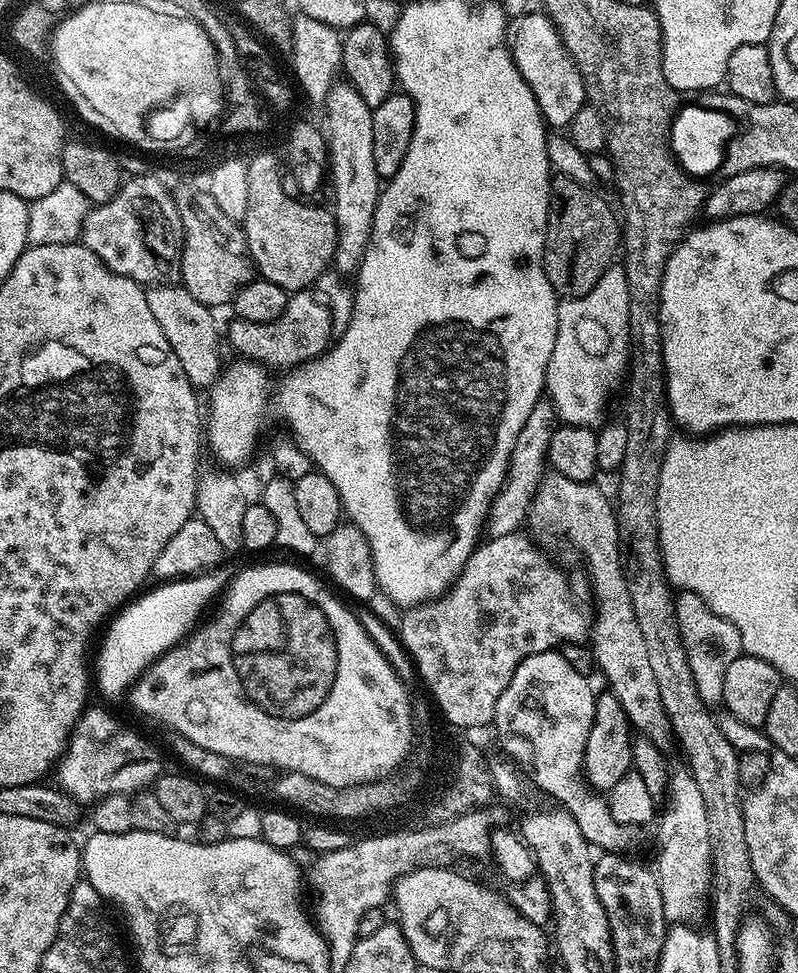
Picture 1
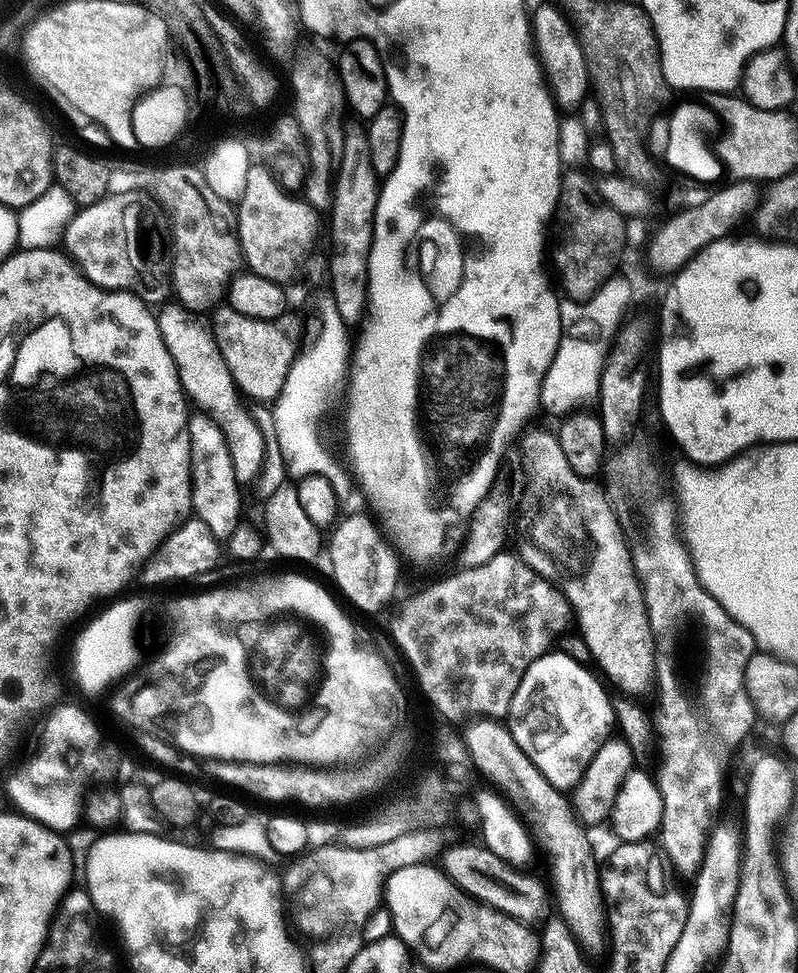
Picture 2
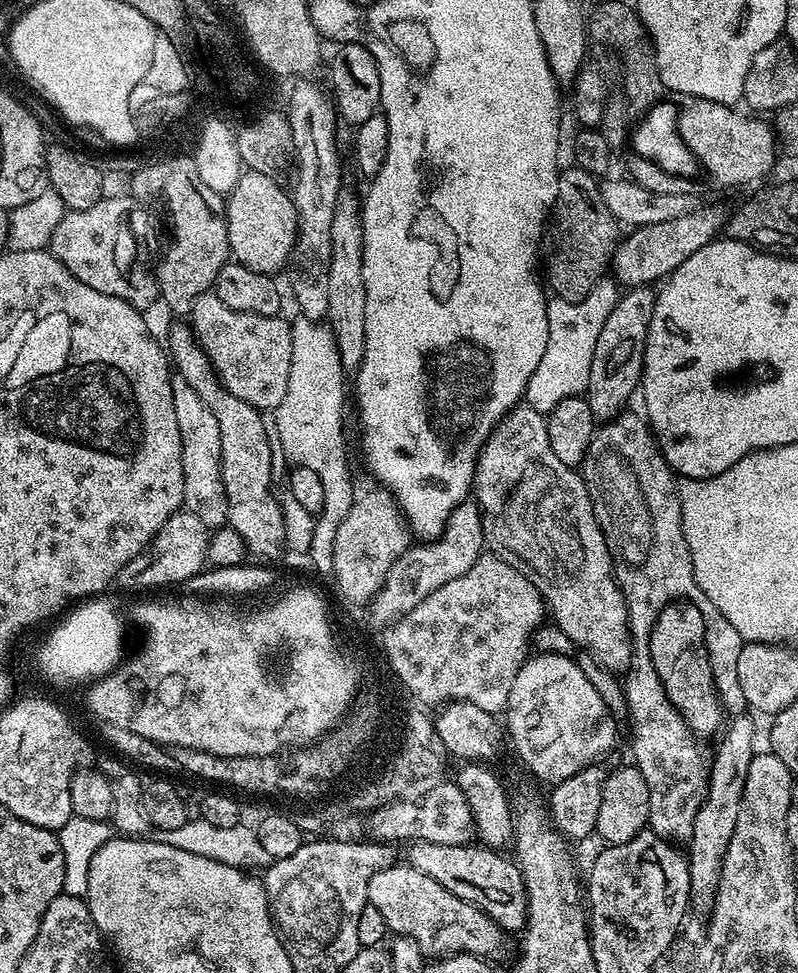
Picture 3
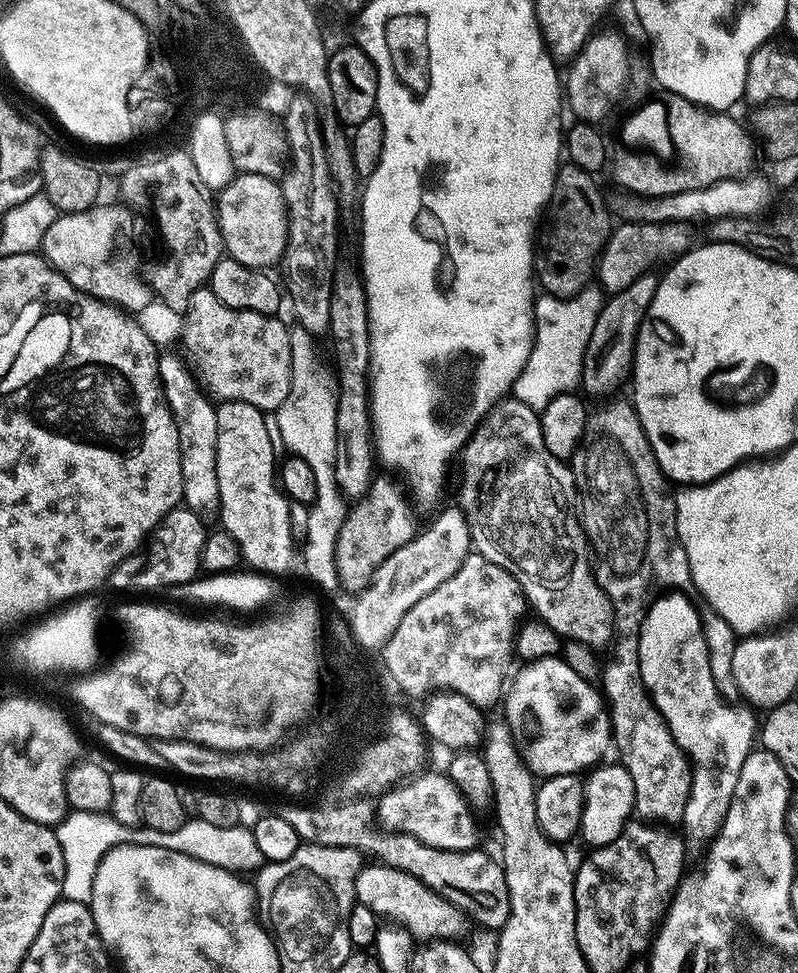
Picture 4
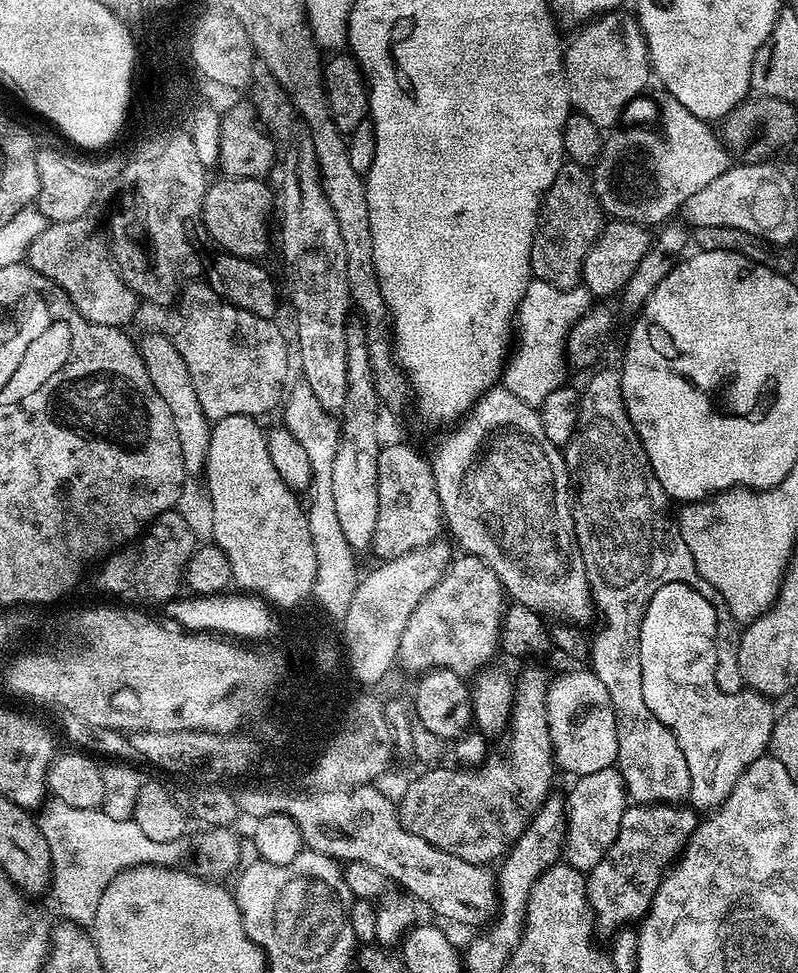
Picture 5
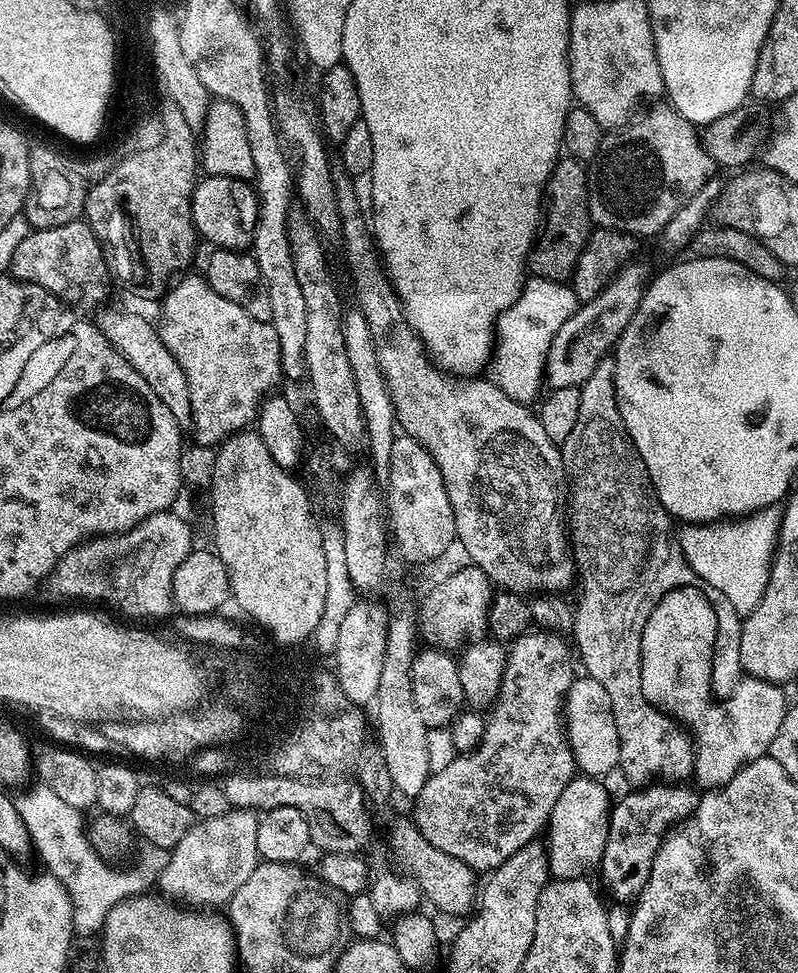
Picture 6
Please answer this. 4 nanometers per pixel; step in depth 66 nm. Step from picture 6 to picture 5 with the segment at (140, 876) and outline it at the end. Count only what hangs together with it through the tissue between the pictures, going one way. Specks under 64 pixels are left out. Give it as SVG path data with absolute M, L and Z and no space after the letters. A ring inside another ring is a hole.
M52 798L49 799L39 811L36 818L39 829L42 830L42 836L46 839L46 844L50 848L51 854L51 864L52 864L52 894L57 897L56 900L59 906L62 908L65 916L63 916L67 921L75 923L81 926L91 925L94 918L94 914L97 912L98 901L101 898L106 886L109 882L118 875L120 872L124 871L125 868L136 867L139 864L152 864L158 865L160 867L177 867L186 856L186 845L184 840L175 840L174 842L153 842L141 829L139 829L138 824L131 820L120 820L110 818L104 811L99 808L91 808L90 810L81 810L78 807L67 806L66 802Z

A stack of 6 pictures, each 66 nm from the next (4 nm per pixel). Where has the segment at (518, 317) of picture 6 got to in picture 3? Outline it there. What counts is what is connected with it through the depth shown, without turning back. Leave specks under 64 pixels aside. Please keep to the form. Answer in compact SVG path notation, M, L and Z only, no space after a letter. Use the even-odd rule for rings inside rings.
M605 278L595 284L590 294L586 294L586 298L581 300L548 300L546 350L542 354L542 362L538 362L538 370L534 370L524 392L527 407L547 414L566 398L581 395L587 389L594 348L598 346L598 334L602 334L602 326L606 326L606 318L610 318L610 310L614 310L617 299L617 285Z

